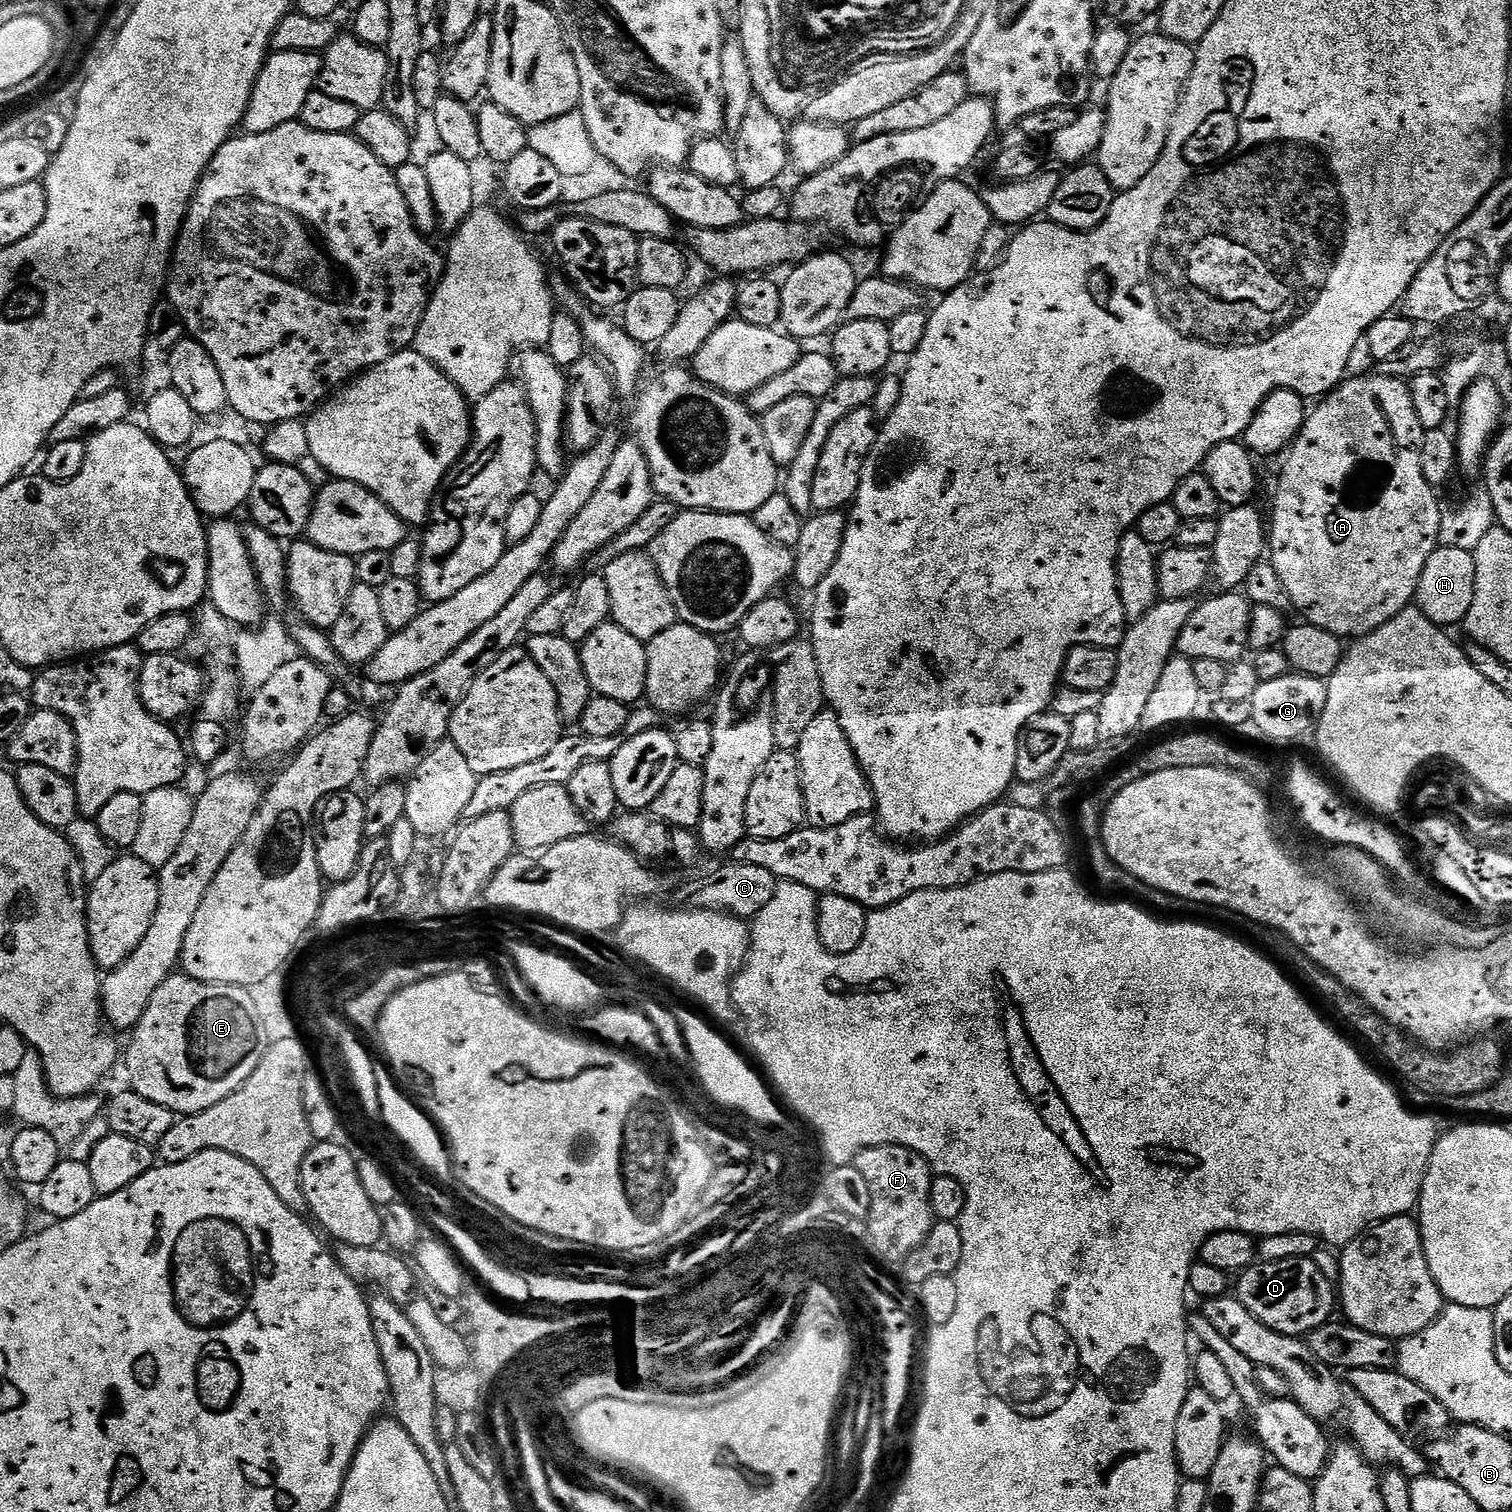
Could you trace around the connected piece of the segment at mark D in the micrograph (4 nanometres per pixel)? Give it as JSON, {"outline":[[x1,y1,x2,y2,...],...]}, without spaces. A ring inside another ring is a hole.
{"outline":[[1307,1256,1286,1258,1282,1262,1269,1264,1263,1262,1253,1264,1251,1268,1244,1269,1242,1282,1238,1283,1234,1295,1242,1302,1242,1306,1246,1306,1246,1310,1250,1310,1250,1314,1254,1314,1254,1318,1258,1318,1258,1322,1270,1326,1270,1330,1278,1330,1278,1334,1301,1338,1307,1337,1308,1333,1318,1326,1329,1323,1333,1319,1332,1311,1337,1311,1338,1308,1338,1292,1333,1280,1326,1278,1326,1274,1322,1274,1322,1270,1318,1270,1316,1263]]}

